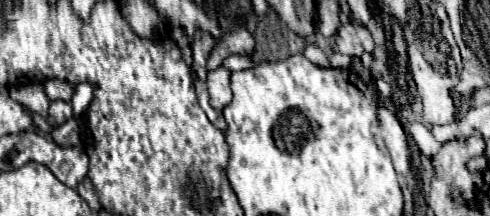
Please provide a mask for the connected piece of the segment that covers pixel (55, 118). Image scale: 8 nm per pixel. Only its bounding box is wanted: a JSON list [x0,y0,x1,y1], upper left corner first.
[48,100,72,124]

